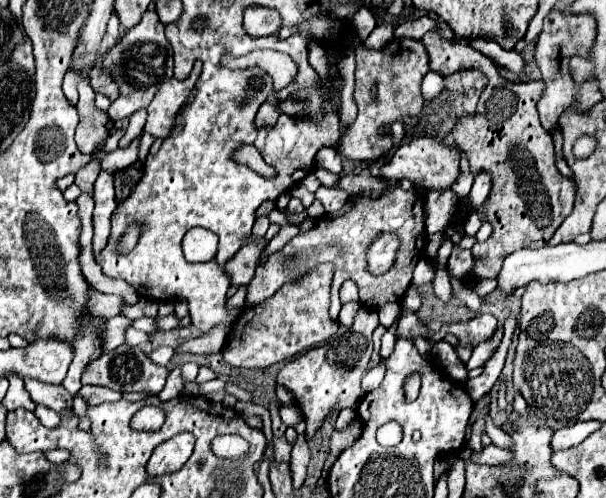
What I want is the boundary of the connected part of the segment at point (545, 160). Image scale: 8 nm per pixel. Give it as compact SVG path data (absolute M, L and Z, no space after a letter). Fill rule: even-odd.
M435 31L421 37L421 43L429 55L429 69L441 75L453 75L461 69L475 67L487 73L487 97L481 97L477 109L469 117L461 117L451 137L461 143L461 149L469 157L471 173L489 173L491 191L485 199L485 215L493 227L487 241L475 243L471 253L475 257L473 273L477 277L497 275L503 259L523 247L543 247L553 237L557 227L573 209L573 183L563 177L555 165L553 139L541 127L537 117L537 97L543 93L543 81L511 83L495 71L495 63L483 53L463 43L441 41Z

